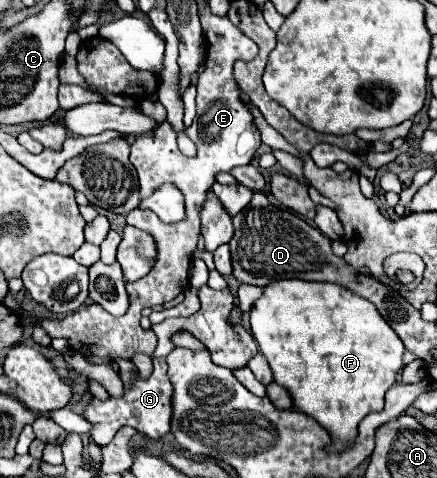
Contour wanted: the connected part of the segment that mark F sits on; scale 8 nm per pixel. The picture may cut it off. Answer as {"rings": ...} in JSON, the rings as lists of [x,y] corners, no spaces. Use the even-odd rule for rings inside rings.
{"rings":[[[280,280],[268,284],[264,286],[262,296],[252,304],[250,324],[252,336],[274,372],[274,382],[282,384],[292,394],[298,410],[310,414],[332,432],[332,452],[350,446],[358,434],[360,420],[370,412],[384,408],[384,394],[402,368],[404,344],[398,334],[386,324],[372,302],[338,284],[306,280]]]}

